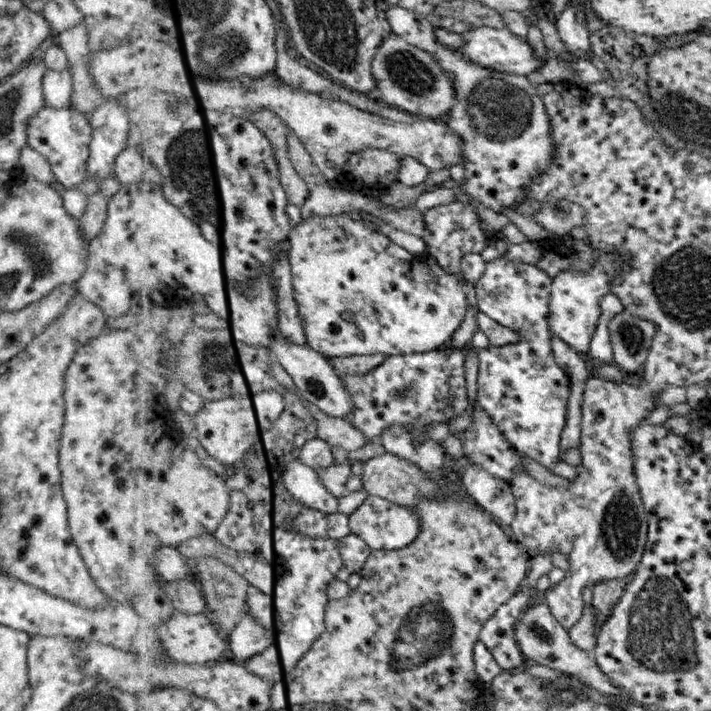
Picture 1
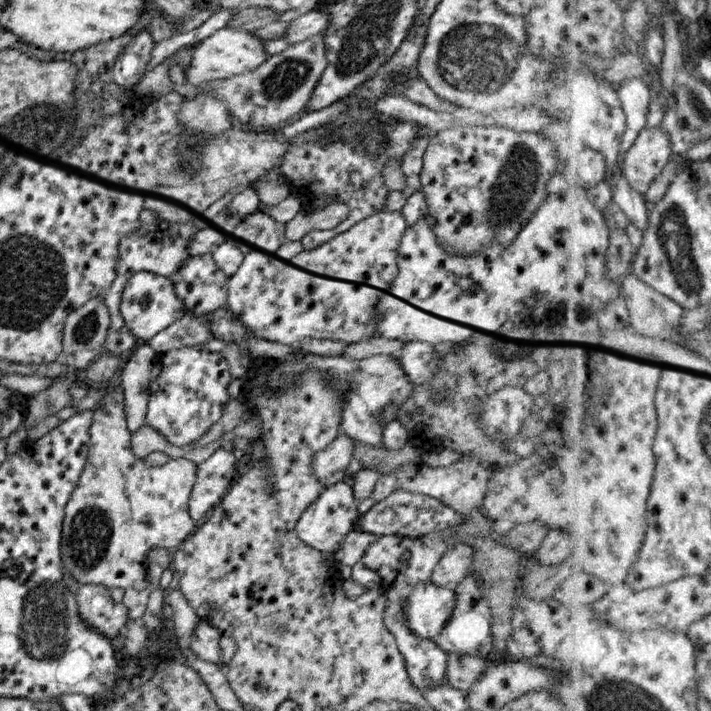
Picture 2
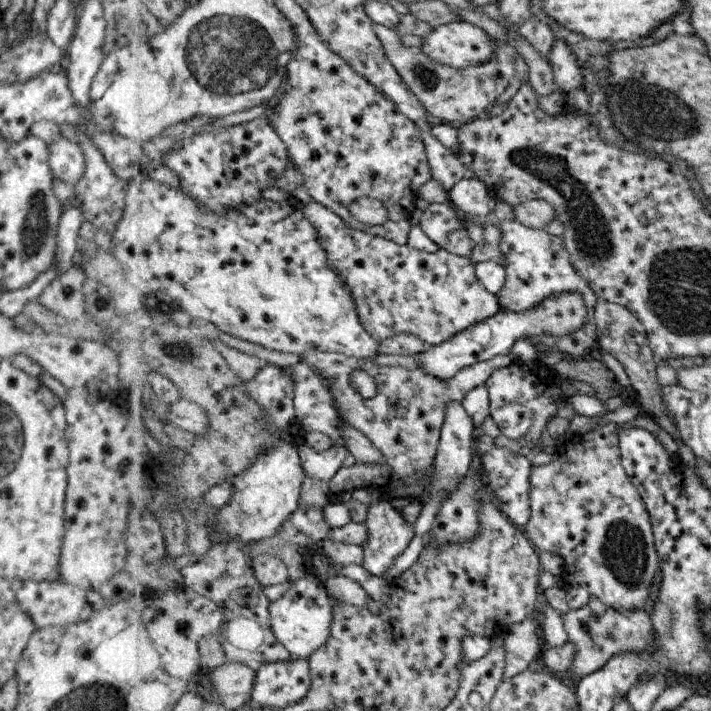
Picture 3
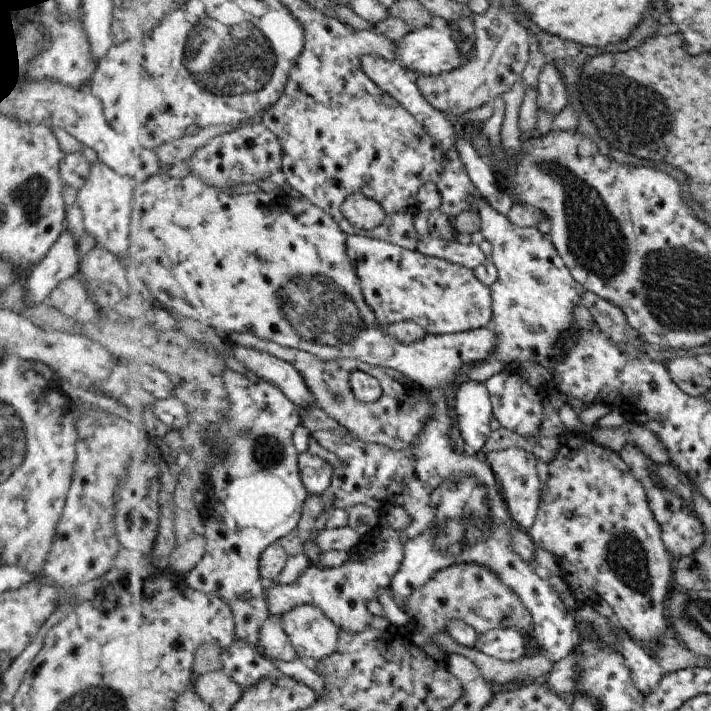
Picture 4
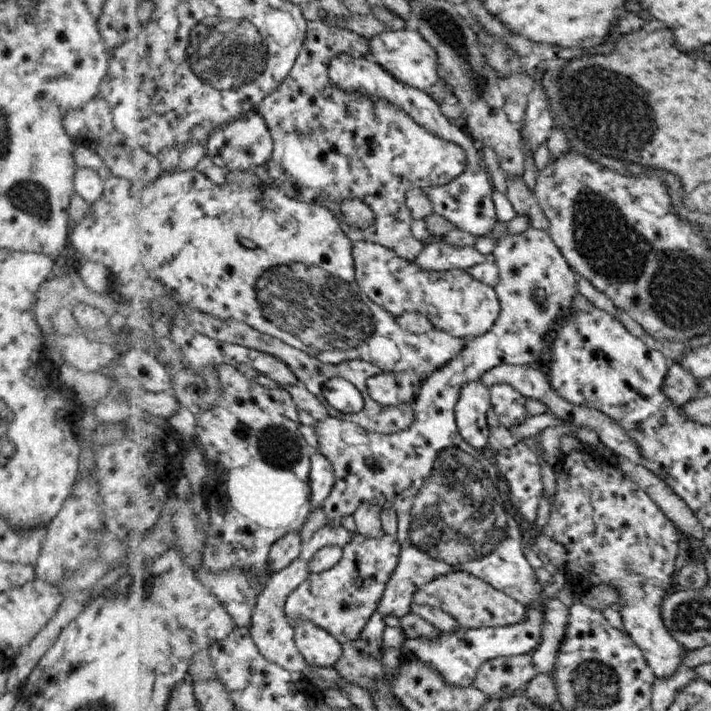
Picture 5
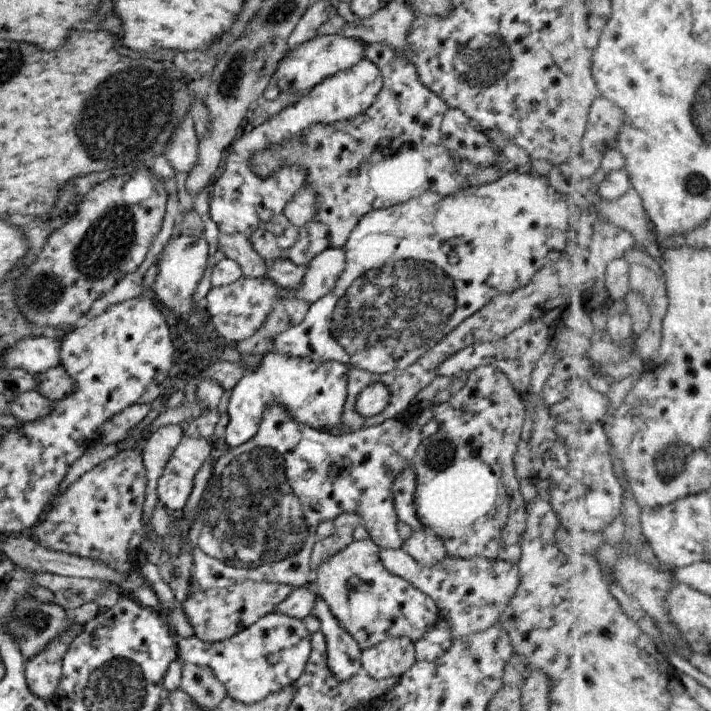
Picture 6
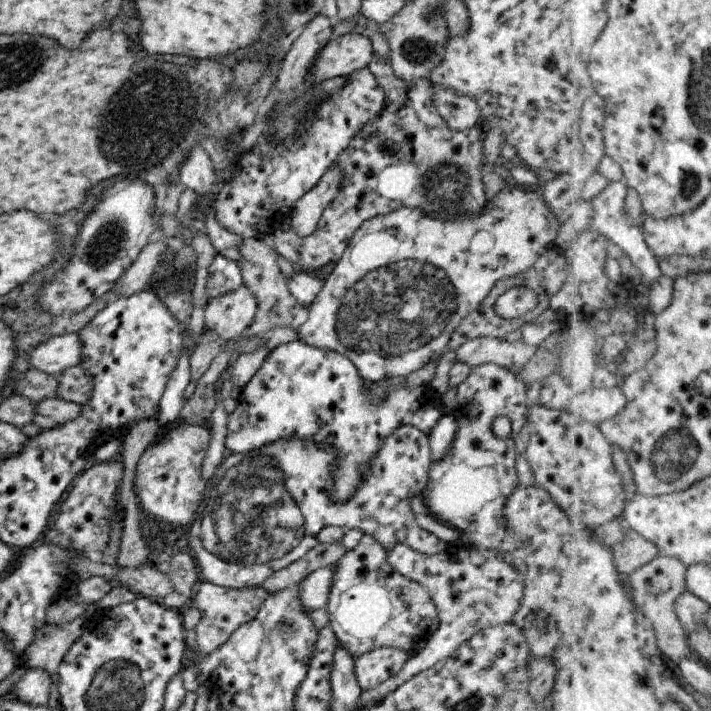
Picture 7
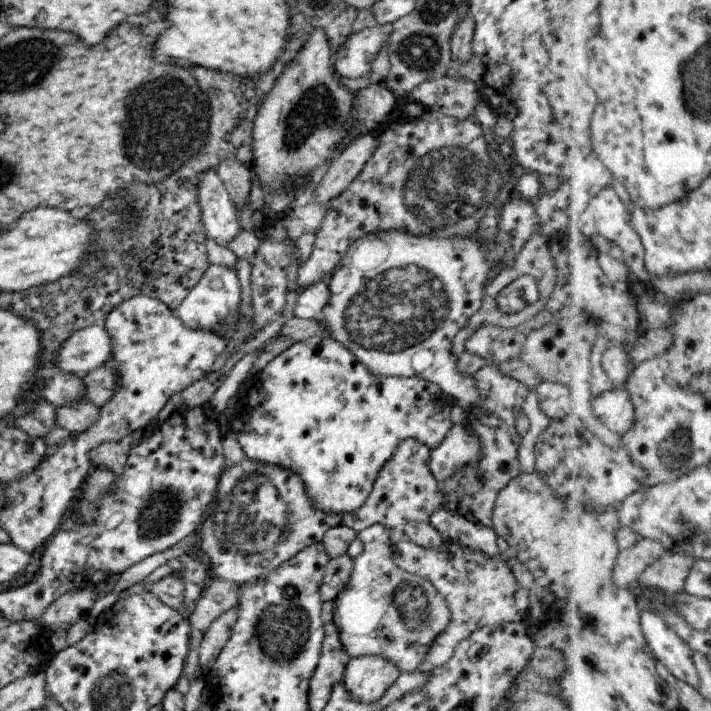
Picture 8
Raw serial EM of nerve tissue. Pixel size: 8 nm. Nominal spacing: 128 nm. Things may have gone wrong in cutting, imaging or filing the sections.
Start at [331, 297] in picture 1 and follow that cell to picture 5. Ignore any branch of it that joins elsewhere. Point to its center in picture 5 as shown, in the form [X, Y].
[458, 304]

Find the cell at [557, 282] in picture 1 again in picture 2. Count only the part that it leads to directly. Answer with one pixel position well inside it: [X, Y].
[147, 304]

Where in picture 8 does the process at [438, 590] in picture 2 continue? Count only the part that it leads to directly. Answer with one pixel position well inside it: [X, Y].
[367, 679]

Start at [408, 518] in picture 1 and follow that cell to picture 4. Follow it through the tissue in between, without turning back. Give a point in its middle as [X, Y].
[342, 593]

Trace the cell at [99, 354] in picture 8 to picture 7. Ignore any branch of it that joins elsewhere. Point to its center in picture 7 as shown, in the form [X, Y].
[52, 356]

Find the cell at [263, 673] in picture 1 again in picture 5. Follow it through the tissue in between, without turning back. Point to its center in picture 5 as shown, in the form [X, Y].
[215, 701]

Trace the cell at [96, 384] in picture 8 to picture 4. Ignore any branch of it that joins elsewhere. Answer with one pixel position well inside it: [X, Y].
[692, 377]

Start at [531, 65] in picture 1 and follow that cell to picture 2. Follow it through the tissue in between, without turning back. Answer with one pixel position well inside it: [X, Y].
[228, 53]

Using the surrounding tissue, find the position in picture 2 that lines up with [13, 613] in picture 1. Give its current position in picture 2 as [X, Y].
[705, 608]

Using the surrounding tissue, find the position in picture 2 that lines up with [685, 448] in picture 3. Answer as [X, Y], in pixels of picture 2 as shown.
[26, 444]

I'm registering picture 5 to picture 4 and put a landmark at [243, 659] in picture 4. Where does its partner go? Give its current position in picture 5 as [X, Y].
[245, 660]

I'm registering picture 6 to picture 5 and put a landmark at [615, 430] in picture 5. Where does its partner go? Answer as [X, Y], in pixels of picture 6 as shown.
[98, 421]

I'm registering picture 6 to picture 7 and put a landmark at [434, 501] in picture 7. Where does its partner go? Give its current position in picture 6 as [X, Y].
[434, 501]

